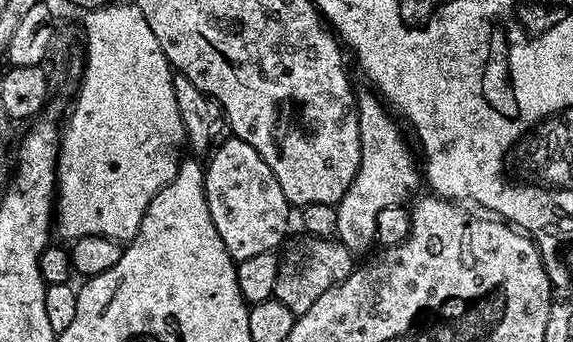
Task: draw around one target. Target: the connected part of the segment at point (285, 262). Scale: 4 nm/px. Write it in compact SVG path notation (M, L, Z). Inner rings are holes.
M303 237L288 252L280 255L280 268L278 269L278 281L276 282L275 298L278 302L286 305L298 317L326 293L326 289L336 287L343 279L354 270L354 255L347 250L339 241L332 237Z

